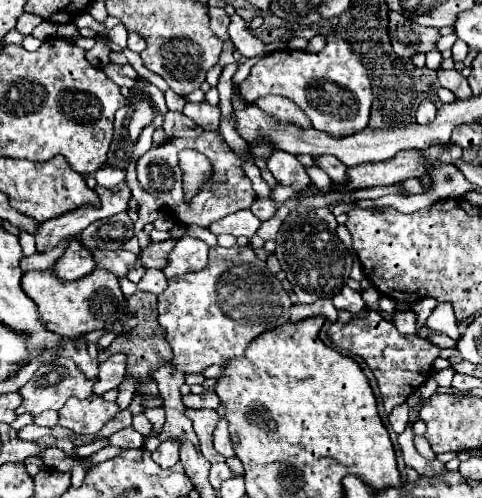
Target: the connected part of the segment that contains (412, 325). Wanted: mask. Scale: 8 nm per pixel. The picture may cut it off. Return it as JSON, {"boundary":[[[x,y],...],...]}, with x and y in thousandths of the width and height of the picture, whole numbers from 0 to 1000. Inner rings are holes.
{"boundary":[[[842,622],[842,627],[822,627],[813,647],[822,651],[822,659],[834,667],[834,671],[863,671],[863,631],[855,622]]]}

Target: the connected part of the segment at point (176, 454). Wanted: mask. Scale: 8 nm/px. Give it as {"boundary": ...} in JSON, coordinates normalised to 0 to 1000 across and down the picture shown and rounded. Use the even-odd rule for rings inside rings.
{"boundary":[[[365,880],[340,884],[320,908],[315,908],[320,928],[328,928],[336,940],[357,940],[373,924],[373,888]]]}

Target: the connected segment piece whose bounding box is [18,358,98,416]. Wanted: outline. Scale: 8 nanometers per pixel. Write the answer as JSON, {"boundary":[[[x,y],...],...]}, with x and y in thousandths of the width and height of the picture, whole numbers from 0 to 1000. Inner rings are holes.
{"boundary":[[[116,719],[112,727],[104,731],[91,731],[75,743],[75,751],[62,759],[62,767],[54,775],[41,779],[41,791],[46,791],[46,811],[37,819],[37,831],[46,827],[62,827],[62,831],[83,831],[91,823],[124,823],[141,799],[158,795],[166,803],[174,799],[187,799],[195,787],[191,787],[191,775],[203,767],[203,759],[178,759],[162,735],[149,731],[145,719]]]}

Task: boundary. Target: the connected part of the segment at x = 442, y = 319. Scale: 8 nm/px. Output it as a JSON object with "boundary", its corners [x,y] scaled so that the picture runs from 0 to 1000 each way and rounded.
{"boundary":[[[932,606],[911,608],[882,647],[888,657],[923,667],[940,683],[954,677],[938,612]]]}

